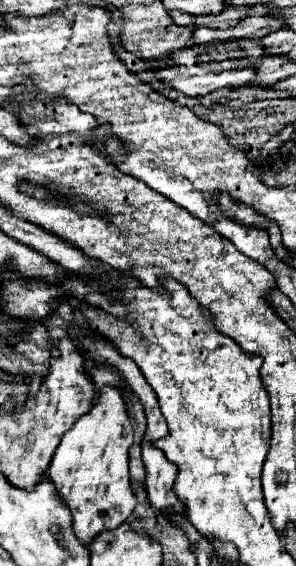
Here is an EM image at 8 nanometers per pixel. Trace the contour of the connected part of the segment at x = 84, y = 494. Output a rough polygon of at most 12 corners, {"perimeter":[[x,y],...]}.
{"perimeter":[[100,388],[46,474],[86,546],[136,506],[132,424]]}

